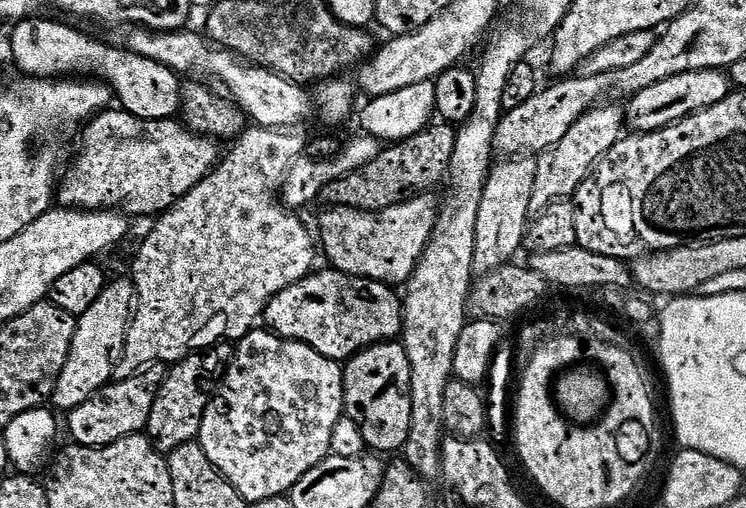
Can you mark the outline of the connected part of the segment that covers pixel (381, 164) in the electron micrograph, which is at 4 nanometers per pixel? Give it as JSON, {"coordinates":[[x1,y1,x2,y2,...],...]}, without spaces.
{"coordinates":[[443,122,433,123,409,140,402,140,385,147,374,158,358,170,338,178,322,190,319,203,325,209,353,208,363,212,381,212,390,206,412,200,416,196,431,193,448,175,448,167,454,154,456,128]]}

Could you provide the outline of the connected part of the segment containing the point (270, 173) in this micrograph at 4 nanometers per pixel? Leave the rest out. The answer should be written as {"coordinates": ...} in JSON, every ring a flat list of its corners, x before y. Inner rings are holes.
{"coordinates":[[259,126,245,127,239,136,235,137,231,145,232,153,225,155,220,163,213,168,212,173,194,190,190,190,180,199,179,202,169,208,155,221,152,233,144,240,144,245,140,248,140,253,136,256,136,261,132,264,132,273,130,279,136,285,136,302,134,305,134,315,132,323,128,325,128,337,122,350,122,358,116,364,116,369,112,375,112,380,125,380,131,376,137,375,149,366,164,365,171,366,178,360,184,360,194,352,203,352,209,348,215,348,221,342,238,342,247,332,253,331,261,323,266,306,271,302,273,296,277,296,286,286,294,286,294,282,303,280,305,276,313,271,312,263,318,256,318,244,308,233,308,228,299,220,295,211,284,207,281,197,278,193,283,189,284,180,288,176,288,171,294,166,296,160,301,159,306,152,305,137,299,136,296,130,281,130,279,128,261,128]]}

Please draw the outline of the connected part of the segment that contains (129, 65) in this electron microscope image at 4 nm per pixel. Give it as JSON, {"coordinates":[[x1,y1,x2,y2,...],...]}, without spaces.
{"coordinates":[[29,18,21,20,12,32,12,60,25,76,37,78,99,78,112,89,112,95,123,111,147,120,171,120,182,108,182,80,171,68,162,66,151,55,139,56,136,52,123,52,120,48,111,48,68,24,59,24,56,20]]}

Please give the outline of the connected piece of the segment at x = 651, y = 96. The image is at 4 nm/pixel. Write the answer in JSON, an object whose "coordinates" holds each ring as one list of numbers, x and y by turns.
{"coordinates":[[711,68,686,74,674,74,674,78,666,78,666,82,654,82,654,86,646,86,646,90,631,97,626,106,626,124,633,133,656,132,695,112,706,110,718,102,722,102,730,94,730,76,727,71]]}

